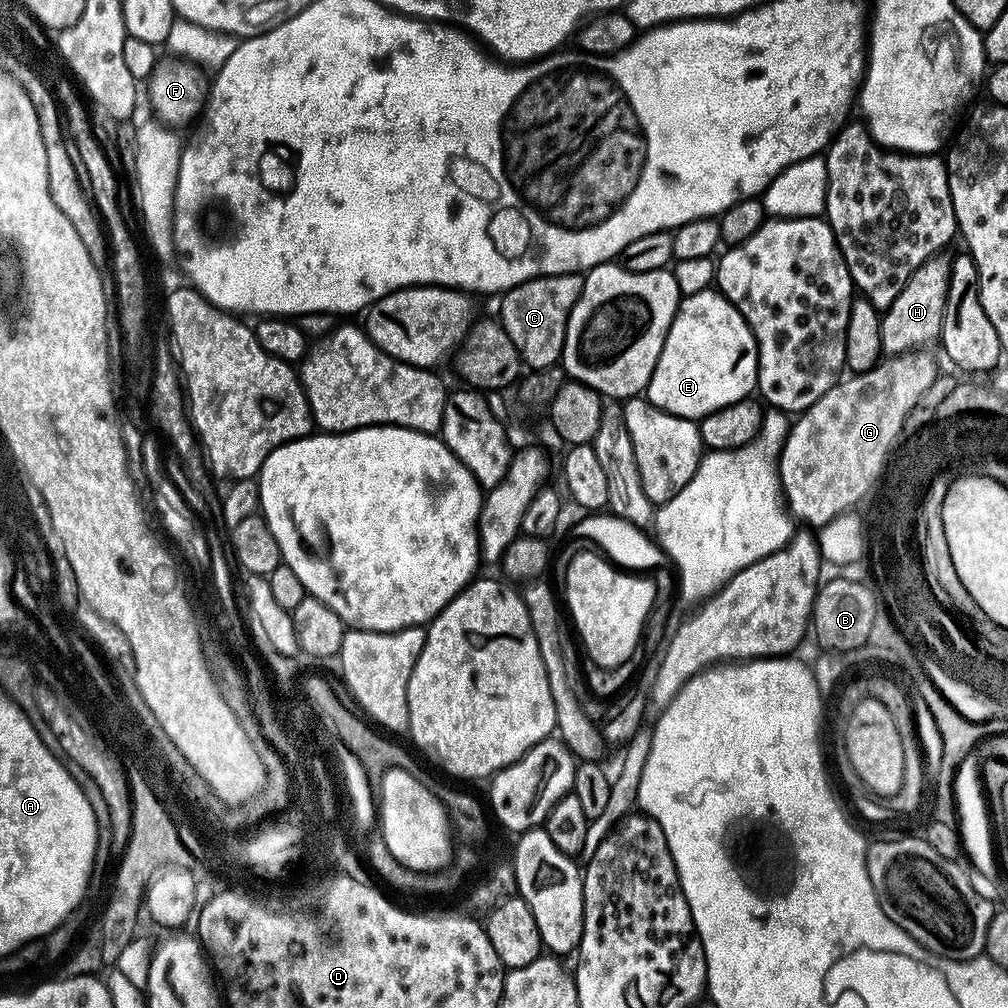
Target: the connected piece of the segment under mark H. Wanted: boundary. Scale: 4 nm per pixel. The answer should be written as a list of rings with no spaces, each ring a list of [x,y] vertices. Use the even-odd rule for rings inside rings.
[[[941,254],[932,256],[902,286],[902,294],[894,298],[890,307],[883,309],[880,318],[882,346],[889,357],[902,356],[906,352],[927,349],[928,344],[935,345],[940,338],[942,318],[946,310],[946,298],[950,290],[950,270],[952,256]]]

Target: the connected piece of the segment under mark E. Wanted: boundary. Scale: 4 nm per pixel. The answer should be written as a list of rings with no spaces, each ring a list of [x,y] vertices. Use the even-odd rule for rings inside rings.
[[[707,288],[683,297],[674,314],[674,322],[670,322],[658,362],[648,379],[647,400],[663,412],[699,422],[706,414],[722,410],[722,406],[749,399],[757,391],[757,382],[758,346],[746,318],[742,318],[738,309],[719,290]]]

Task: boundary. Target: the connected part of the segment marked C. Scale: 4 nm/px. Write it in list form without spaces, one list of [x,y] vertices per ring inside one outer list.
[[[581,273],[554,274],[522,282],[499,297],[498,323],[510,334],[525,369],[551,368],[561,363],[570,310],[574,310],[583,285]]]

